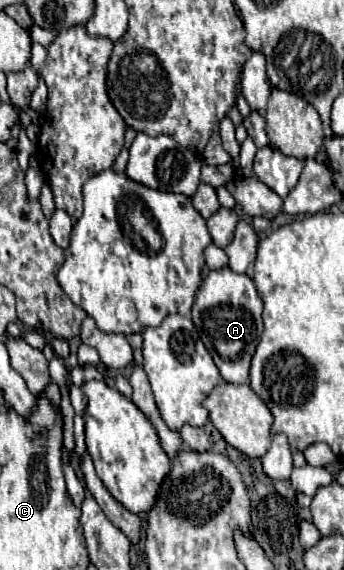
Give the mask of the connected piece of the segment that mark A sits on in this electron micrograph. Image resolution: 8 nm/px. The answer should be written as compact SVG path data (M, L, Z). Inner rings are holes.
M220 268L212 270L204 280L198 298L192 306L192 322L198 328L200 340L210 352L220 376L232 384L248 384L248 368L256 344L264 332L262 324L262 298L246 274L236 274L232 270Z

